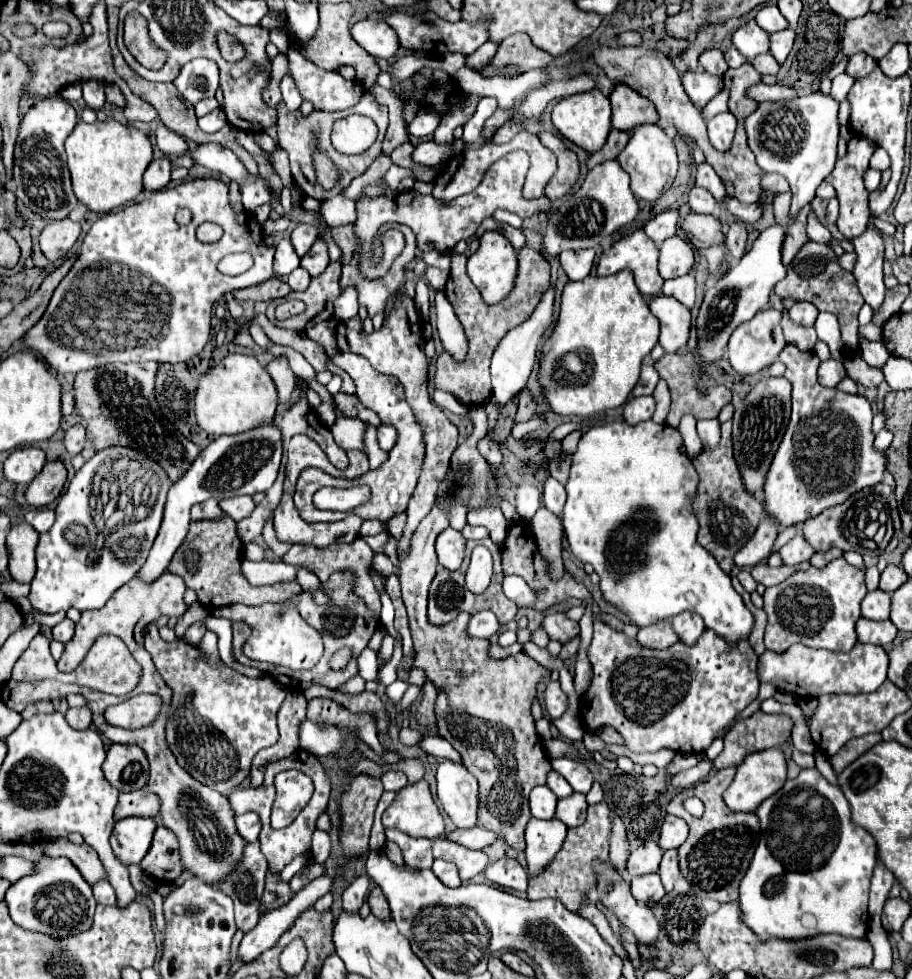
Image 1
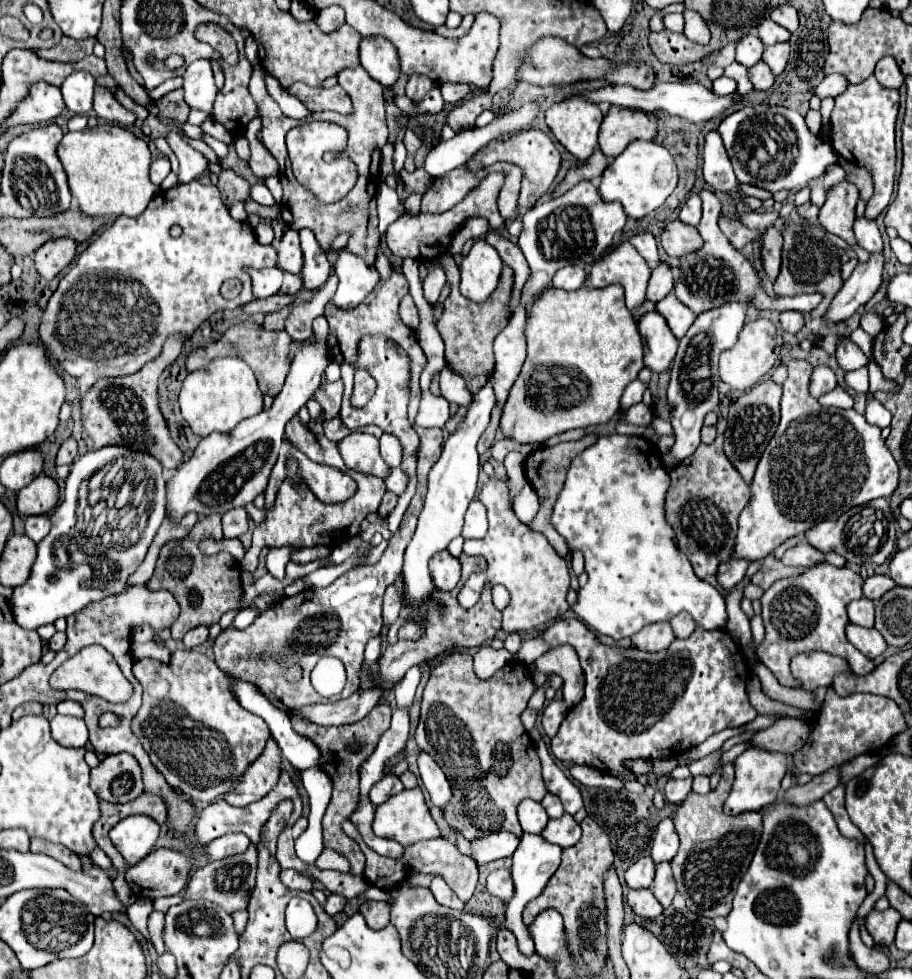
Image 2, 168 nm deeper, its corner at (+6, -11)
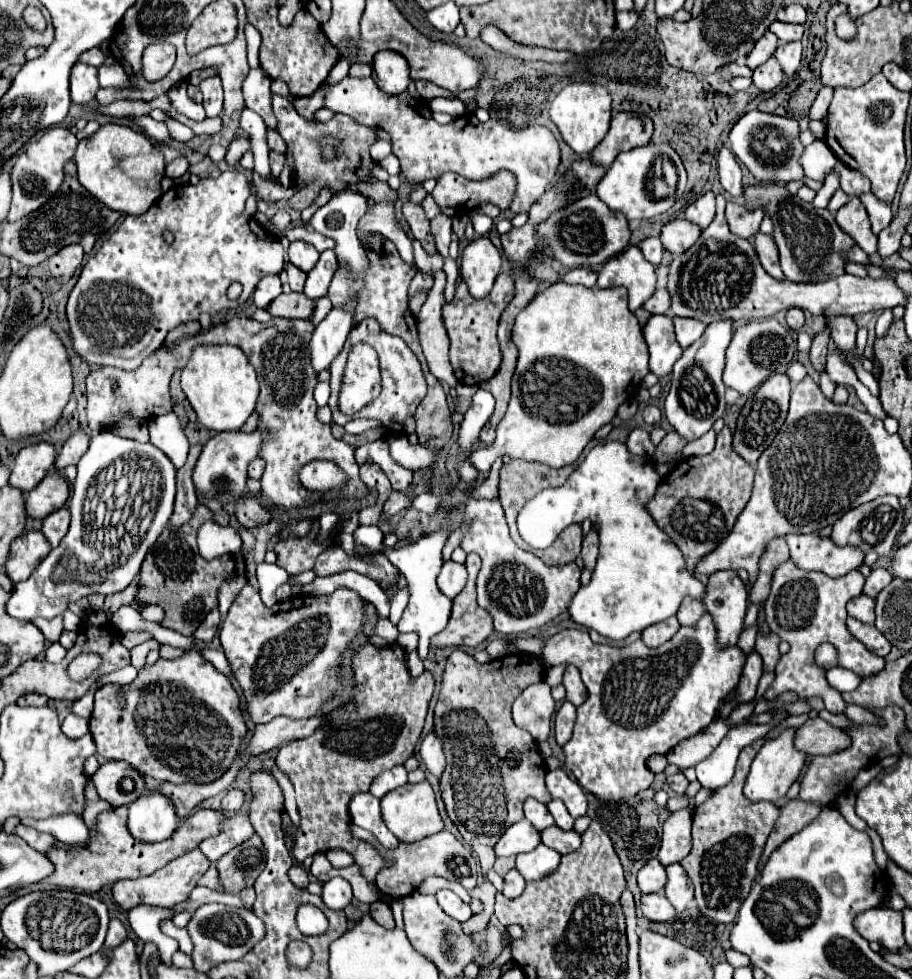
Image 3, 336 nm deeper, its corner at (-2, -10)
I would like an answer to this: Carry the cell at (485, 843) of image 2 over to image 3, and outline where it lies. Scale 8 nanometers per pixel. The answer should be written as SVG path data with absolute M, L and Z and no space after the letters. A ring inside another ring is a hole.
M522 820L512 824L504 836L494 846L494 854L500 856L516 856L520 852L530 852L540 844L540 832L530 826L530 822Z

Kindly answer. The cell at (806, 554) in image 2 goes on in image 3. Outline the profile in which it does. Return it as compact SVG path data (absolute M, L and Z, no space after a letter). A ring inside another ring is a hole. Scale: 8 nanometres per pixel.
M790 534L786 536L790 558L802 570L818 570L832 578L840 578L850 570L858 568L864 560L860 550L850 546L838 548L830 538L814 534Z

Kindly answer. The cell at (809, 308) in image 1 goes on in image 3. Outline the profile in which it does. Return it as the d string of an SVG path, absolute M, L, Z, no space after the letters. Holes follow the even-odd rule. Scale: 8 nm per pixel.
M790 308L788 314L786 314L786 322L788 322L788 326L792 330L796 330L796 332L802 330L802 326L804 326L804 312L800 308Z

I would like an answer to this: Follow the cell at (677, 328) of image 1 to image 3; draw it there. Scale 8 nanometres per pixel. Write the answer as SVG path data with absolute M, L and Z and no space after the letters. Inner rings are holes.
M654 314L642 332L650 348L650 372L660 378L670 374L674 362L682 356L682 348L674 336L672 318L666 314Z

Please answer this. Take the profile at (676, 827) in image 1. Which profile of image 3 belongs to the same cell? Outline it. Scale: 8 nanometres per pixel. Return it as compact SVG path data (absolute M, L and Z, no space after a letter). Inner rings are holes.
M690 810L672 812L668 816L668 820L664 822L660 854L658 854L658 860L664 866L680 862L690 852L690 846L692 846L690 822L692 822L692 812Z

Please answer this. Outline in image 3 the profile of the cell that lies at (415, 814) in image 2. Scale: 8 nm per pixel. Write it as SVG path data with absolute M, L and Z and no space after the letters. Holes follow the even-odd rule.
M424 780L420 784L406 784L406 786L400 786L398 790L390 792L390 794L386 794L386 798L382 798L382 816L384 816L388 830L400 842L422 840L426 836L432 836L432 834L444 830L444 822L438 814L438 806L436 806L434 790L428 784L428 780Z

